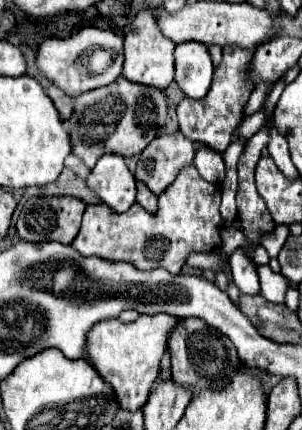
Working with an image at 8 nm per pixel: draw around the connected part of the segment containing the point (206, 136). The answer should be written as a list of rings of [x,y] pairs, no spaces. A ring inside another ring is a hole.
[[[224,46],[222,48],[222,62],[214,70],[214,80],[208,90],[208,94],[200,100],[184,98],[178,104],[178,120],[180,120],[180,132],[190,138],[192,142],[202,142],[214,152],[224,152],[232,142],[232,132],[244,118],[244,108],[250,100],[250,92],[256,88],[254,80],[246,74],[250,66],[250,58],[254,56],[258,46],[252,48],[240,48],[240,46]]]

